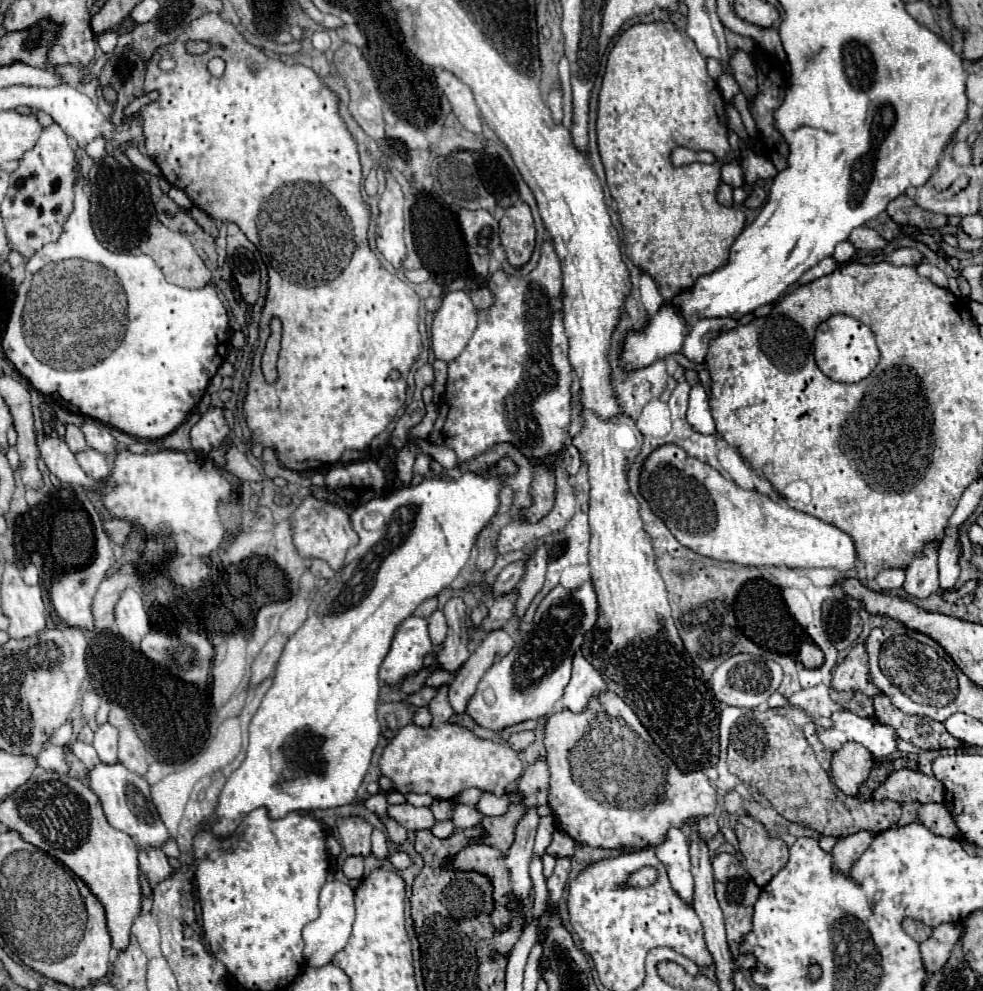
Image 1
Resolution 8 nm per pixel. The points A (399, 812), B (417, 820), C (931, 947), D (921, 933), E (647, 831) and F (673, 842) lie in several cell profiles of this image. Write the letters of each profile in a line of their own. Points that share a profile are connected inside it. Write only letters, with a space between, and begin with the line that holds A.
A B
C
D
E
F

